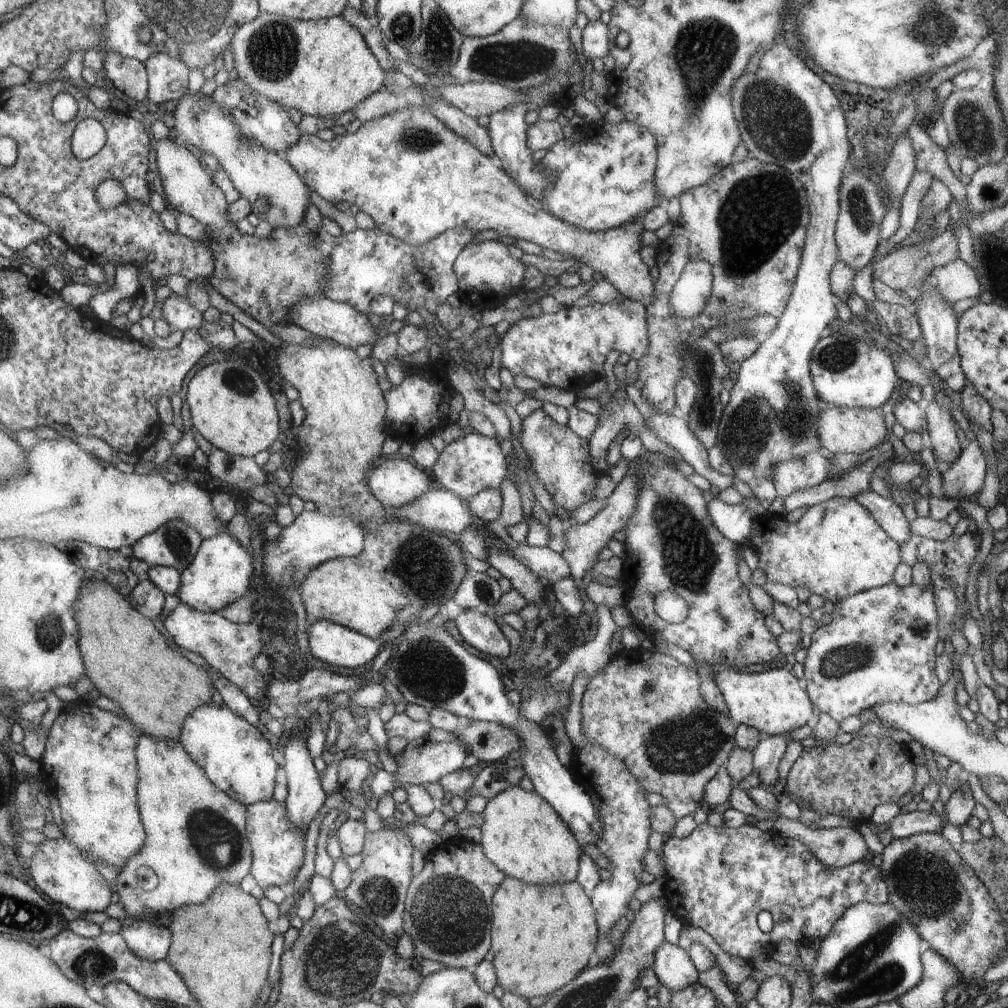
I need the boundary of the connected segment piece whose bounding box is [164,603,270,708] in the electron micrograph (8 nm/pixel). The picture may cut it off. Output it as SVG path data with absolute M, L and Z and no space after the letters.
M179 603L164 620L164 627L178 646L200 654L210 667L232 684L236 684L256 707L262 708L266 705L264 692L268 680L260 672L256 674L258 670L254 670L252 658L262 654L260 650L264 648L264 640L268 642L270 639L268 630L262 632L262 628L256 626L256 622L236 624L226 620L217 612L198 612L182 603Z

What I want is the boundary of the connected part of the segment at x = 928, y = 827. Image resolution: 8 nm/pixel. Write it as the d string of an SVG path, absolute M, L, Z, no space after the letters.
M936 811L932 813L910 812L908 814L898 813L884 827L893 839L906 839L917 833L937 833L941 831L942 820Z

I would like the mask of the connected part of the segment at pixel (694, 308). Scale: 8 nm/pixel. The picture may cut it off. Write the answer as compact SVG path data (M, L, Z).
M692 261L684 268L682 279L674 286L671 297L675 314L682 319L699 316L710 300L713 271L705 261Z

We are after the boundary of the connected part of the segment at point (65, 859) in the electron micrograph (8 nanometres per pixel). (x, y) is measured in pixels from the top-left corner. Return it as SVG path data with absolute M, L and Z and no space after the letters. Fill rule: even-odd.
M46 839L38 845L36 854L31 858L32 862L27 867L36 888L47 894L54 903L69 906L80 913L102 912L110 905L110 886L106 878L69 840Z

